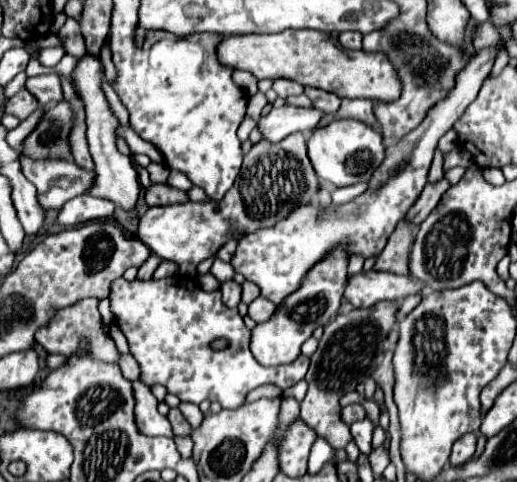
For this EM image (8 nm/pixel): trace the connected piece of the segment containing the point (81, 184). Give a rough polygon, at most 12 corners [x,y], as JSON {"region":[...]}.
{"region":[[22,155],[22,173],[44,209],[84,195],[94,171],[72,159]]}

